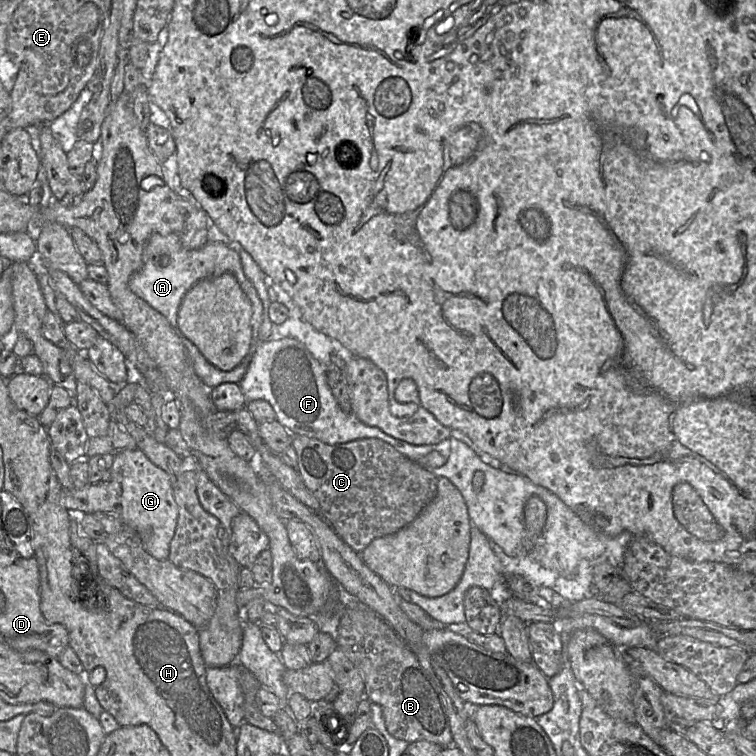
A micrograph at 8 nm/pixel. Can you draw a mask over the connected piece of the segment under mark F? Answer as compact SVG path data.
M297 339L258 342L239 387L247 402L265 400L271 404L276 421L293 435L315 438L330 445L362 438L378 438L398 451L395 445L398 441L394 437L378 427L364 424L354 413L346 413L340 408L327 384L326 369Z

